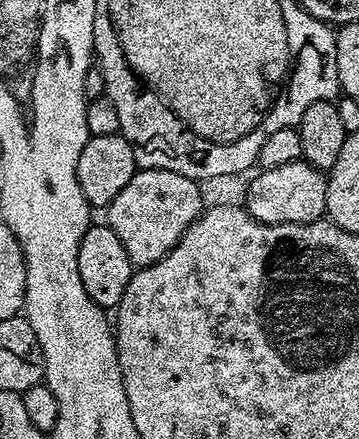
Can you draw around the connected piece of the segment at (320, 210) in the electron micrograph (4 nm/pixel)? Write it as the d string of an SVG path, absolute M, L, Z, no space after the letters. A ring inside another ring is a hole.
M303 159L290 162L286 166L276 166L274 170L257 171L257 176L248 184L248 193L242 199L243 207L260 224L309 224L321 219L327 213L326 190L328 182L323 171Z

